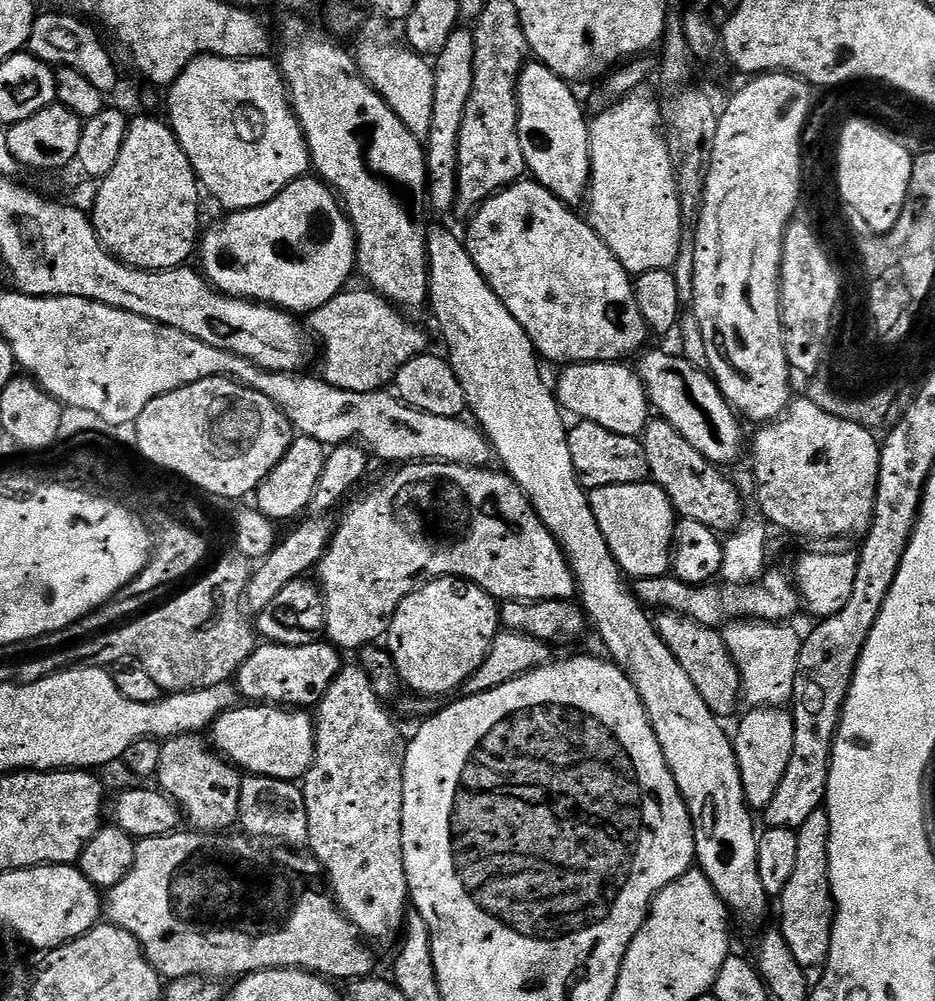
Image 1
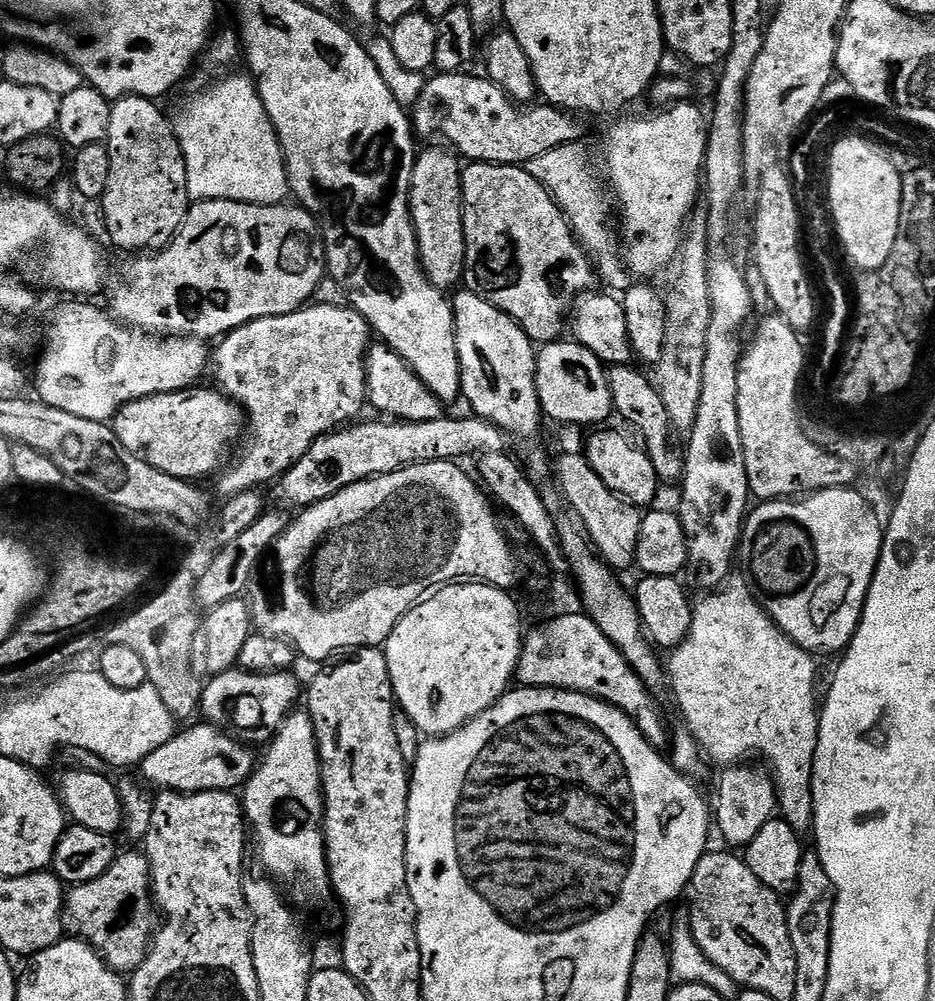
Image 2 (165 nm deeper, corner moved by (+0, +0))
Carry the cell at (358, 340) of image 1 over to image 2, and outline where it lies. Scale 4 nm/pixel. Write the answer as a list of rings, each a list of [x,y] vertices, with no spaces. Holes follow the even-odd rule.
[[[317,302],[309,303],[298,312],[282,314],[281,316],[271,316],[270,318],[258,318],[257,320],[250,321],[249,324],[242,325],[241,328],[235,328],[233,332],[228,333],[227,336],[223,337],[223,339],[215,345],[217,348],[214,348],[214,351],[211,353],[210,376],[216,379],[216,381],[214,381],[215,387],[223,392],[225,396],[229,396],[231,400],[236,401],[236,403],[244,409],[246,417],[246,435],[239,445],[238,455],[231,461],[230,466],[225,467],[214,480],[217,490],[221,492],[224,498],[236,496],[252,489],[263,489],[263,484],[268,484],[271,480],[273,480],[273,482],[279,481],[281,477],[284,477],[287,472],[303,458],[303,455],[314,446],[320,436],[331,433],[337,426],[344,426],[349,422],[355,421],[357,419],[355,416],[358,415],[363,408],[366,408],[368,387],[366,386],[364,361],[368,358],[370,341],[373,339],[374,333],[372,329],[368,327],[366,318],[362,318],[362,314],[358,314],[351,306],[345,306],[343,303],[341,303],[342,305],[316,303]]]

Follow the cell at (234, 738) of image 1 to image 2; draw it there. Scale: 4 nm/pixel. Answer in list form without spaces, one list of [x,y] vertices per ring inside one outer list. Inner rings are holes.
[[[199,723],[188,726],[193,728],[185,732],[177,731],[166,746],[158,746],[154,754],[139,764],[138,772],[145,785],[169,792],[231,792],[248,783],[256,770],[258,756],[246,745],[239,744],[235,735],[215,724]]]

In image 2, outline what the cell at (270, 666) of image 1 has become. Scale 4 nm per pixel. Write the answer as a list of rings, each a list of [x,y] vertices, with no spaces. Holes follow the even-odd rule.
[[[239,667],[230,669],[217,676],[211,677],[203,685],[200,693],[199,711],[204,712],[203,719],[207,723],[215,724],[224,730],[231,730],[233,733],[240,732],[268,732],[275,733],[276,729],[284,723],[291,711],[295,709],[295,702],[302,694],[302,684],[300,688],[299,680],[293,675],[294,672],[285,670],[283,672],[253,672],[251,670],[241,670]]]

